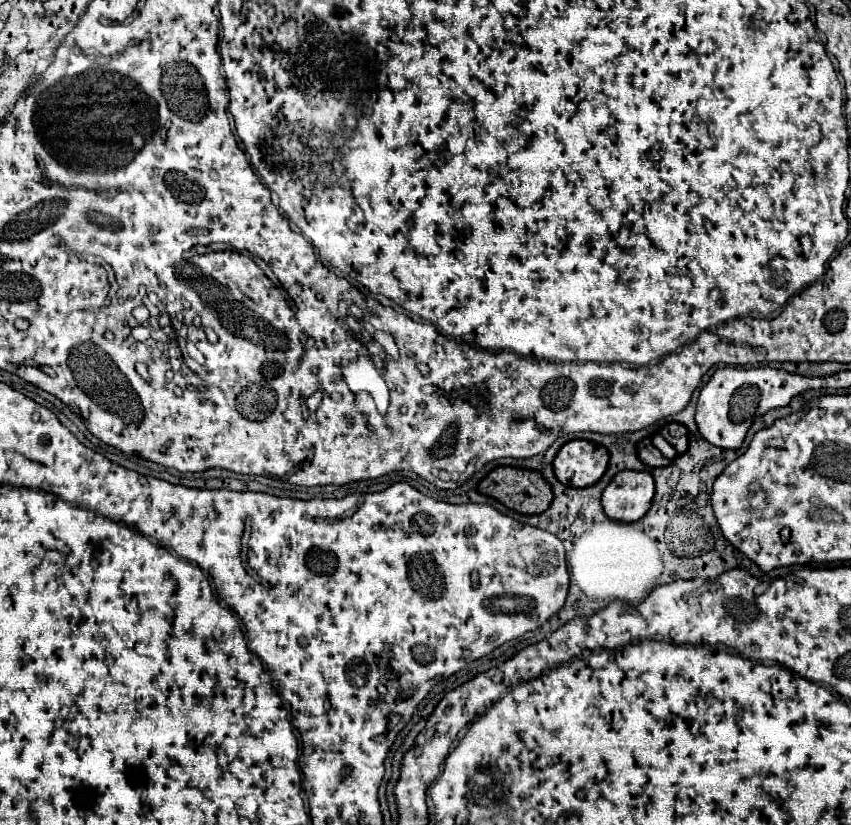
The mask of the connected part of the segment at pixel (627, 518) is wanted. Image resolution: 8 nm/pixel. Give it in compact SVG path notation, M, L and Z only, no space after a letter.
M620 471L602 493L604 513L614 521L632 523L646 515L654 497L654 479L648 471Z

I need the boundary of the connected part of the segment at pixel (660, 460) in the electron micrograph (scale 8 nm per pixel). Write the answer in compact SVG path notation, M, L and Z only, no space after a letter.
M648 437L638 443L638 459L640 459L644 465L648 465L650 469L652 469L652 467L662 467L662 465L670 463L670 459L666 459L666 457L650 443Z

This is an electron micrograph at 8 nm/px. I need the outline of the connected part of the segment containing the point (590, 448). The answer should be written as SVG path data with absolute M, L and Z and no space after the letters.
M568 441L554 459L554 475L570 487L594 485L608 467L608 451L592 441Z

